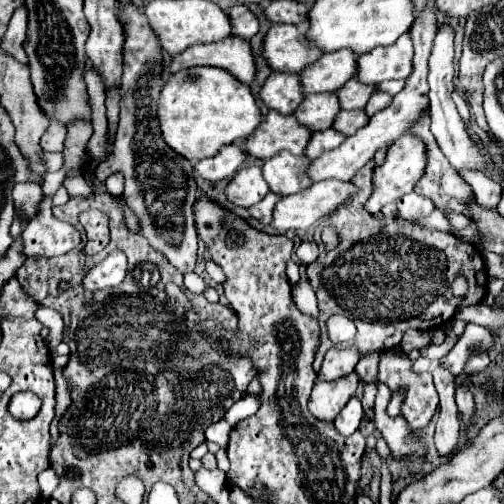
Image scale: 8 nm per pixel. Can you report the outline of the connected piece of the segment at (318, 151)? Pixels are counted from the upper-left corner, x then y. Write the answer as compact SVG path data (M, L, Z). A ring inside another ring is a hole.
M333 128L321 130L321 132L313 132L313 134L311 134L311 140L309 140L309 146L305 148L305 156L307 156L309 160L315 160L315 158L321 156L323 152L337 148L343 140L345 140L345 134L341 134L341 132L333 130Z

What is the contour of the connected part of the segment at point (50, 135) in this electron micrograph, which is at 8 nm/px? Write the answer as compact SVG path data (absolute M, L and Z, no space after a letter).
M51 122L51 126L45 130L45 138L41 138L41 148L47 152L63 148L65 134L67 134L67 130L59 122Z

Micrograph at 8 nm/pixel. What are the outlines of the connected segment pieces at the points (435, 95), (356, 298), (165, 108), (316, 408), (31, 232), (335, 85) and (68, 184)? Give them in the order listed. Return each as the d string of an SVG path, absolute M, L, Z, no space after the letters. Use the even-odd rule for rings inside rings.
M441 24L437 36L435 36L435 44L433 44L433 52L429 58L429 116L431 116L431 132L437 140L437 144L441 146L443 154L447 156L447 160L453 164L453 168L471 168L471 170L479 170L485 172L485 158L481 154L481 144L475 144L469 136L469 132L465 130L461 116L455 108L455 102L451 98L453 92L453 28L449 24Z
M367 162L351 182L359 188L349 202L343 202L323 224L331 224L339 230L341 244L325 254L319 242L319 258L307 264L307 278L317 290L319 298L319 326L321 346L313 368L319 370L327 352L325 320L333 314L347 316L355 322L357 334L351 346L359 350L359 356L371 352L385 352L401 344L403 334L409 328L429 330L439 328L453 318L457 308L479 304L487 290L485 260L477 256L477 248L463 242L451 232L431 230L403 218L375 218L361 208L365 196L365 184L371 184L373 162ZM457 276L463 276L469 290L463 298L453 296L451 284Z
M211 66L187 68L173 74L161 90L157 118L167 146L187 160L209 158L221 146L245 140L263 120L249 86L235 80L227 70Z
M355 372L341 378L335 384L333 382L317 384L309 400L309 412L313 414L313 418L333 422L333 418L337 418L345 402L349 402L349 398L355 394L357 384L359 384L359 378Z
M61 186L51 198L43 198L37 216L23 228L25 256L53 258L59 254L67 254L81 242L81 236L75 226L53 218L51 208L55 204L65 204L63 196L67 196L67 190Z
M335 50L323 54L317 62L297 72L303 86L303 94L339 90L347 80L355 76L355 60L357 56L349 50Z
M82 175L66 178L63 185L68 192L72 192L72 197L88 197L93 194L93 189L86 183Z

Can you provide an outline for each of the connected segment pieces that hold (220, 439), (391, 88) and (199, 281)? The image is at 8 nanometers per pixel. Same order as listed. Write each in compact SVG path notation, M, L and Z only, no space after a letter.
M219 420L219 422L211 424L211 426L207 426L205 436L207 436L207 440L217 442L221 448L225 448L227 440L229 440L229 432L231 432L231 426L225 420Z
M389 80L389 82L381 82L375 86L377 92L389 92L389 94L397 94L403 88L405 80Z
M194 272L185 274L183 281L185 287L196 294L202 294L208 287L204 280Z

